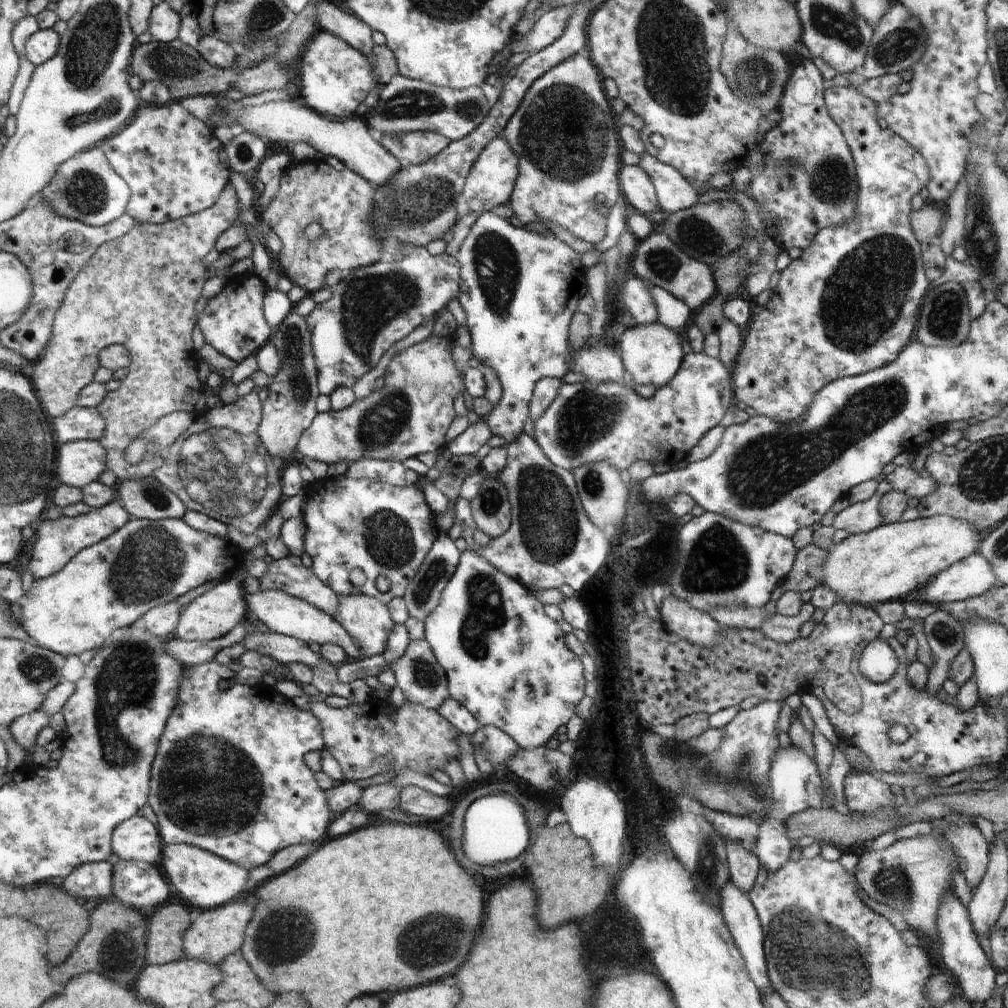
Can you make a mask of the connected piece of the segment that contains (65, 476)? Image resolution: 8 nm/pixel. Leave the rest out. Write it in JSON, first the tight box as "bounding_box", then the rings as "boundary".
{"bounding_box":[59,440,108,489],"boundary":[[[80,440],[62,445],[59,476],[63,483],[86,489],[108,470],[108,450],[102,442]]]}

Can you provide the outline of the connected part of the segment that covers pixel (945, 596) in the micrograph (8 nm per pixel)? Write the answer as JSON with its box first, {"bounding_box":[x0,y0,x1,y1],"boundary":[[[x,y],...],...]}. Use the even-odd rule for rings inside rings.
{"bounding_box":[918,553,1002,604],"boundary":[[[975,553],[934,576],[922,594],[918,594],[918,600],[928,604],[954,603],[986,594],[998,586],[1002,586],[1002,582],[990,568],[988,560]]]}

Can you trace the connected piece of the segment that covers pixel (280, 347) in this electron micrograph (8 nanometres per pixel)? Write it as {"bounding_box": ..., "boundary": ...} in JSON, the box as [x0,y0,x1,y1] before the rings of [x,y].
{"bounding_box":[258,311,318,462],"boundary":[[[291,311],[272,333],[270,344],[274,344],[280,358],[280,368],[274,374],[273,382],[266,387],[268,398],[261,402],[262,420],[258,426],[258,437],[264,449],[276,458],[277,462],[298,460],[298,438],[305,433],[317,417],[316,398],[318,398],[318,386],[316,386],[316,368],[314,368],[314,356],[310,346],[310,332],[306,328],[306,322],[302,316]]]}

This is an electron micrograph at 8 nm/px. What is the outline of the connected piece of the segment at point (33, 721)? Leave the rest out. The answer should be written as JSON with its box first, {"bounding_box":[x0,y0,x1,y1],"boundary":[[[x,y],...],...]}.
{"bounding_box":[10,710,52,752],"boundary":[[[38,710],[32,714],[26,714],[25,717],[19,718],[10,727],[15,742],[23,747],[26,752],[37,746],[40,734],[50,726],[52,715],[44,710]]]}

